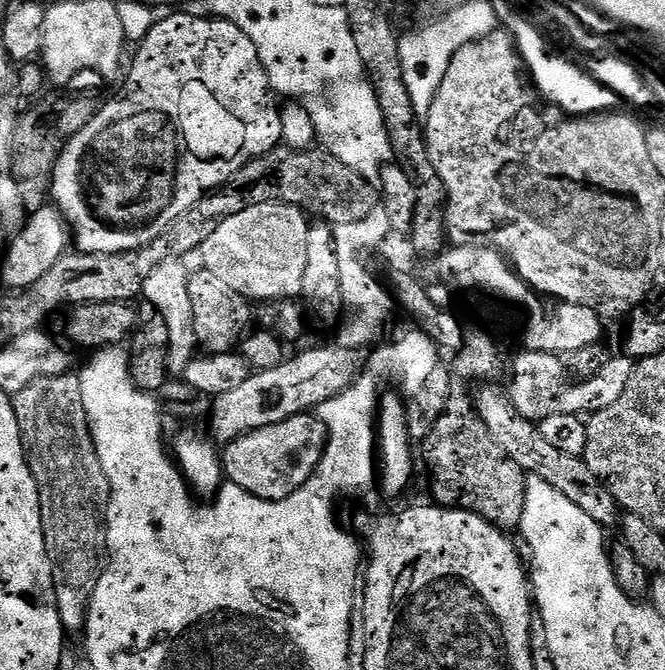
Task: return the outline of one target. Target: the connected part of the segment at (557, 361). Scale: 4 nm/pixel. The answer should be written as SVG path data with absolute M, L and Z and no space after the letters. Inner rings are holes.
M520 350L512 360L512 377L508 380L506 395L514 410L518 410L522 418L533 422L554 414L580 416L606 410L606 406L612 406L621 397L626 382L630 380L634 364L627 355L624 356L613 355L593 377L570 383L564 371L564 361L557 353ZM568 383L572 384L569 388Z

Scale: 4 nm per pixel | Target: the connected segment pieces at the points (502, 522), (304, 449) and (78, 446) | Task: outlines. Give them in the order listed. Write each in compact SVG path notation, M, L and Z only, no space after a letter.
M471 395L448 397L448 405L422 441L424 464L432 483L432 496L441 508L461 508L478 514L501 530L516 530L524 509L528 481L526 474L490 438L490 430L476 412Z
M305 414L286 418L274 426L247 432L228 444L222 452L222 472L227 483L242 486L263 500L285 500L302 487L324 453L328 430L319 415Z
M79 375L40 377L16 394L12 405L18 418L24 455L28 458L32 477L38 486L42 534L56 583L58 618L65 633L79 633L88 621L90 598L94 594L94 586L98 586L98 578L106 563L106 513L110 496L106 470L102 470L102 462L98 462L98 450L92 441L92 431L88 428L86 406L82 406Z

